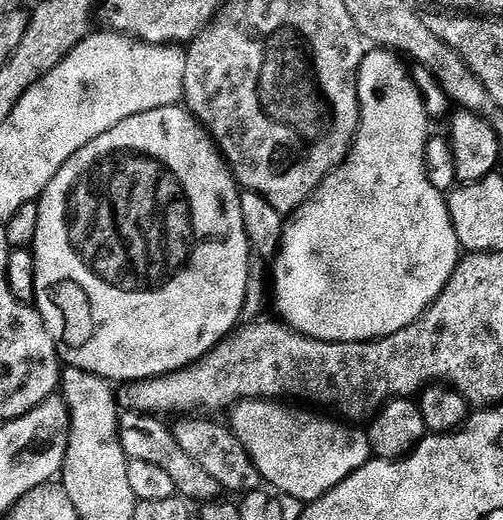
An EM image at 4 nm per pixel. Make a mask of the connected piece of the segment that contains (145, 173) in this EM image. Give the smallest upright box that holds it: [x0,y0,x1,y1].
[33,105,251,384]

